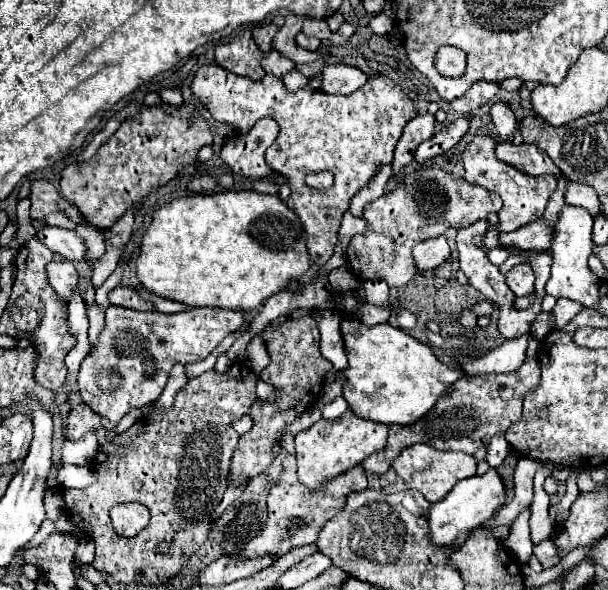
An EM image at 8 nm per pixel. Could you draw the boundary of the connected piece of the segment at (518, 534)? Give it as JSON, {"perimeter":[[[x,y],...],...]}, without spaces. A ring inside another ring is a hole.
{"perimeter":[[[524,508],[516,518],[514,522],[510,524],[510,534],[506,538],[506,548],[516,556],[516,560],[520,562],[520,566],[526,566],[528,562],[528,556],[532,554],[532,540],[530,540],[530,510]]]}

